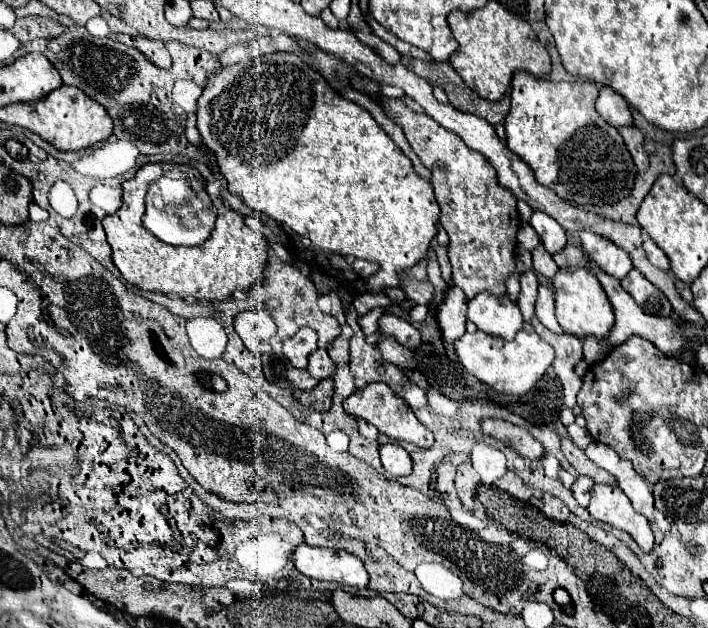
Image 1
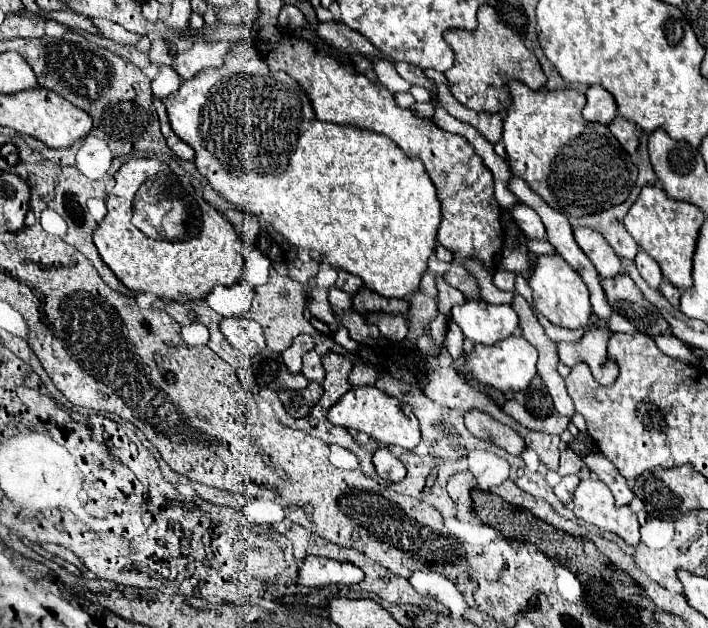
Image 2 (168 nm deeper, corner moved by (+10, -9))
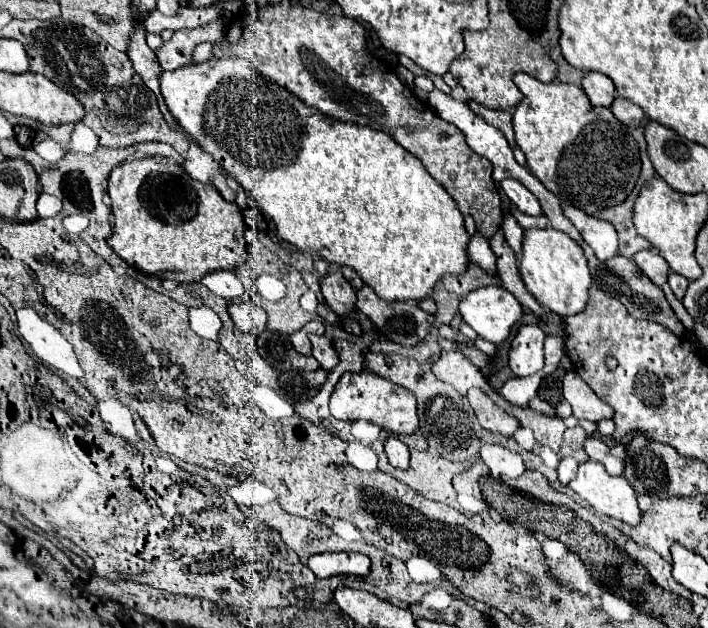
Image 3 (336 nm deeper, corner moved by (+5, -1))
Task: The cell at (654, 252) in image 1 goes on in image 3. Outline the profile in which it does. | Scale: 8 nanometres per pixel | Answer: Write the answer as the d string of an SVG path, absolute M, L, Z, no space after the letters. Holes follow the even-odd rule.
M641 250L635 254L635 264L639 270L657 286L663 286L667 282L669 274L669 264L655 252L655 250Z

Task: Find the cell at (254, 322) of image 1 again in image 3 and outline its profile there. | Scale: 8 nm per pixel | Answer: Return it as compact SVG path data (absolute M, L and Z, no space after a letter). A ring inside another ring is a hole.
M241 302L229 306L229 316L241 332L263 332L267 326L267 314L259 304Z

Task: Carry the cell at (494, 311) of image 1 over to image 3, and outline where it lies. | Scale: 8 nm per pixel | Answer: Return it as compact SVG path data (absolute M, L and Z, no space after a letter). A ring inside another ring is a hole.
M483 286L469 292L461 300L459 312L483 340L493 344L507 340L511 326L523 316L521 304L503 286Z

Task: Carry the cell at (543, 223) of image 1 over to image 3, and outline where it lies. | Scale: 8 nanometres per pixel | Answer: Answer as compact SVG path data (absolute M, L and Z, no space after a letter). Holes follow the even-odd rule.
M505 178L505 180L501 182L501 188L503 188L503 192L507 194L507 198L509 198L521 212L525 212L525 214L529 214L529 216L539 216L539 214L543 214L543 212L541 212L541 206L539 206L539 200L537 200L519 180L515 180L515 178Z

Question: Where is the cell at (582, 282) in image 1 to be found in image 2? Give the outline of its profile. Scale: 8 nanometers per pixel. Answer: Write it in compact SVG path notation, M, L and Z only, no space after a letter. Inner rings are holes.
M558 254L556 256L538 256L528 284L534 292L534 306L554 326L568 328L568 330L580 330L590 324L592 306L590 306L586 284L582 282L580 274L576 270L572 270L572 266L566 260L562 260Z

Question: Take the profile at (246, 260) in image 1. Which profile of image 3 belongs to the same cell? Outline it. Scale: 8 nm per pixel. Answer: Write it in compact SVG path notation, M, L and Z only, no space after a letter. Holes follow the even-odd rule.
M147 156L147 158L141 158L141 160L121 162L111 170L107 194L113 200L111 210L115 214L115 226L113 226L113 236L109 238L109 246L125 262L129 262L135 268L141 268L141 272L145 272L145 274L161 274L161 272L175 272L177 270L177 272L187 272L187 276L191 276L191 280L201 280L205 274L209 274L213 270L235 270L239 264L243 264L247 260L245 220L243 220L243 214L241 214L241 208L235 202L225 200L215 186L199 184L197 180L191 178L189 186L197 192L197 214L191 220L185 220L185 222L179 222L179 224L167 224L167 222L163 224L161 220L153 218L149 209L142 203L140 199L142 195L139 194L143 194L141 192L143 180L149 174L159 174L159 172L167 174L169 166L179 166L179 164L171 164L161 156Z

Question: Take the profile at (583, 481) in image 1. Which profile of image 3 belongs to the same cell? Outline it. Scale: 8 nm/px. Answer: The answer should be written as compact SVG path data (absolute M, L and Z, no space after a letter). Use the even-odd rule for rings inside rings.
M563 458L557 466L557 474L559 474L559 482L561 484L569 484L569 480L575 478L577 474L577 466L579 462L575 462L575 458Z

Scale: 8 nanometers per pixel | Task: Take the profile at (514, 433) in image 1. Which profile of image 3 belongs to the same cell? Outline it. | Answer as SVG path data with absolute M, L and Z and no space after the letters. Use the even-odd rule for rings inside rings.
M471 388L467 392L467 398L483 428L503 434L503 436L513 436L515 430L519 428L519 420L515 416L507 414L503 408L499 408L483 390Z

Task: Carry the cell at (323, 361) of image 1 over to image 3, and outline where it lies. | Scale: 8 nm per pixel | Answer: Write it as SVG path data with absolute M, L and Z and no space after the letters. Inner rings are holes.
M311 334L311 346L313 346L313 356L321 364L323 370L331 370L333 366L339 364L339 354L333 348L333 342L327 336L315 336Z

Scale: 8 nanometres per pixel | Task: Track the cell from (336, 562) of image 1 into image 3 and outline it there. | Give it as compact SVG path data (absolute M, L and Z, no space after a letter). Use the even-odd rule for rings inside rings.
M325 552L311 556L307 566L317 578L331 578L337 574L365 576L369 572L369 558L357 552Z

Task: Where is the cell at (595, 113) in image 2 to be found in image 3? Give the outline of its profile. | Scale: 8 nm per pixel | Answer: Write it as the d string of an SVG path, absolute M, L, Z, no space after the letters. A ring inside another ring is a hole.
M587 72L583 76L581 88L589 96L593 106L611 106L611 102L617 96L611 78L607 78L605 74L599 74L599 72Z

